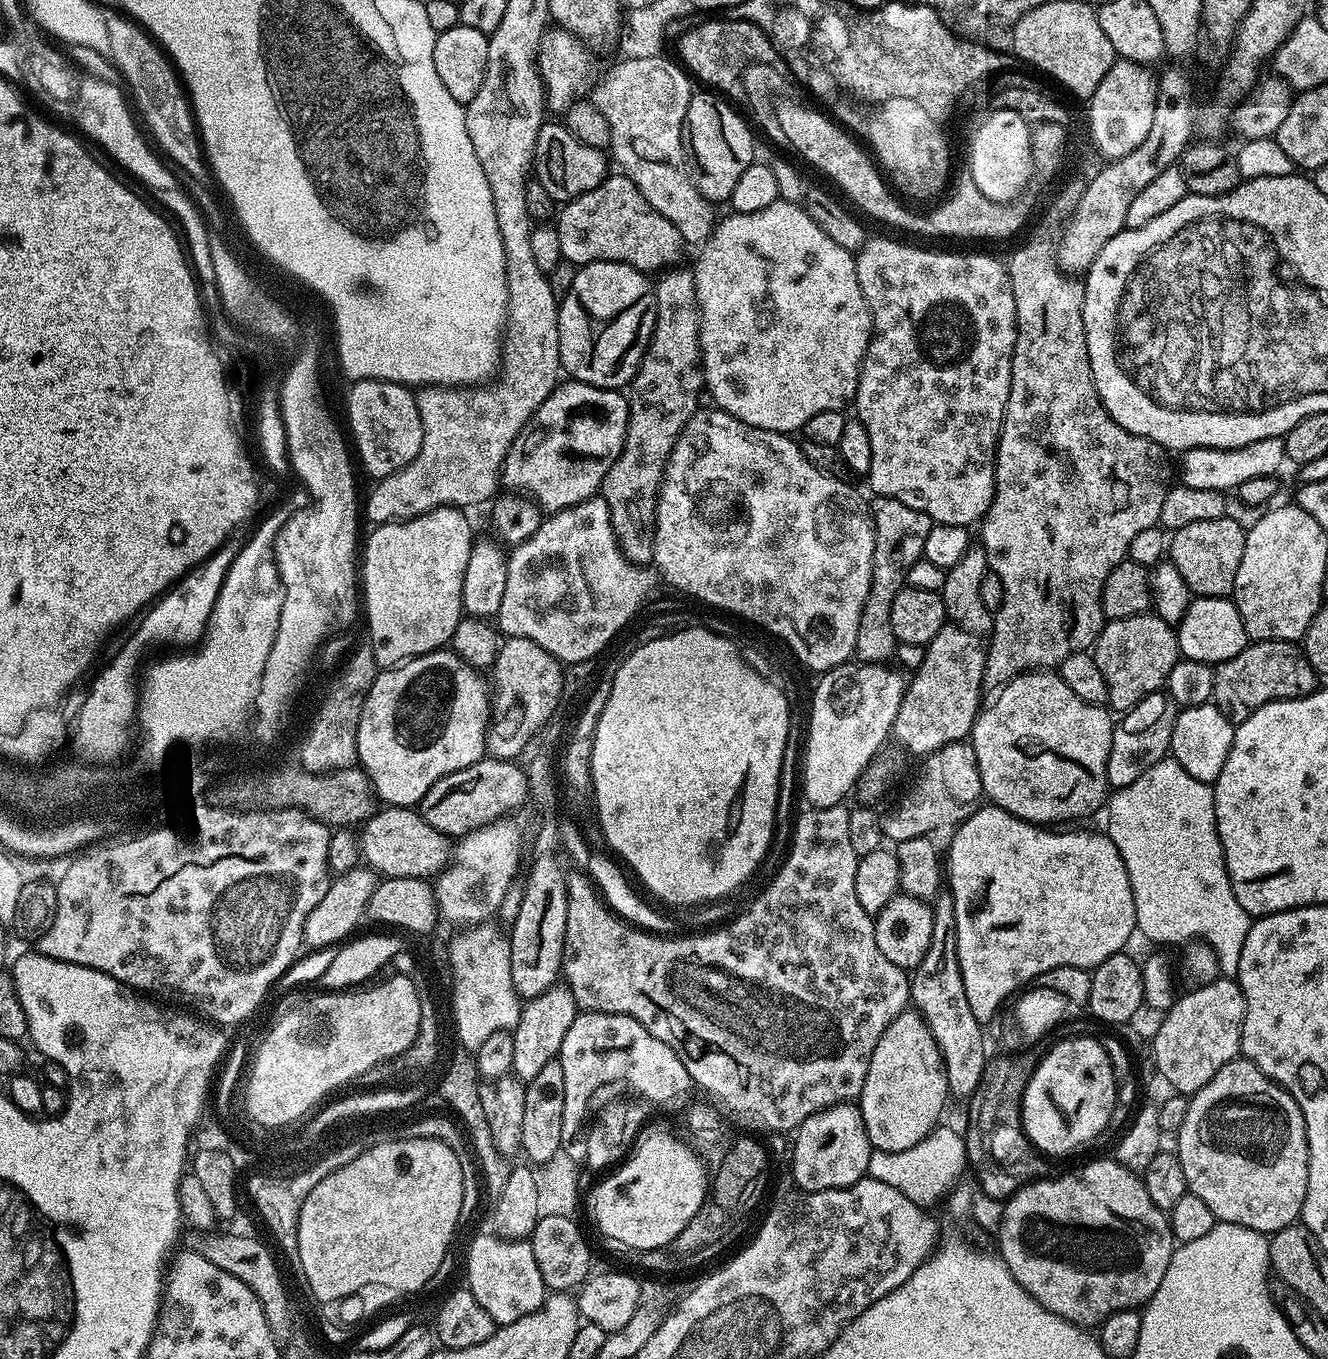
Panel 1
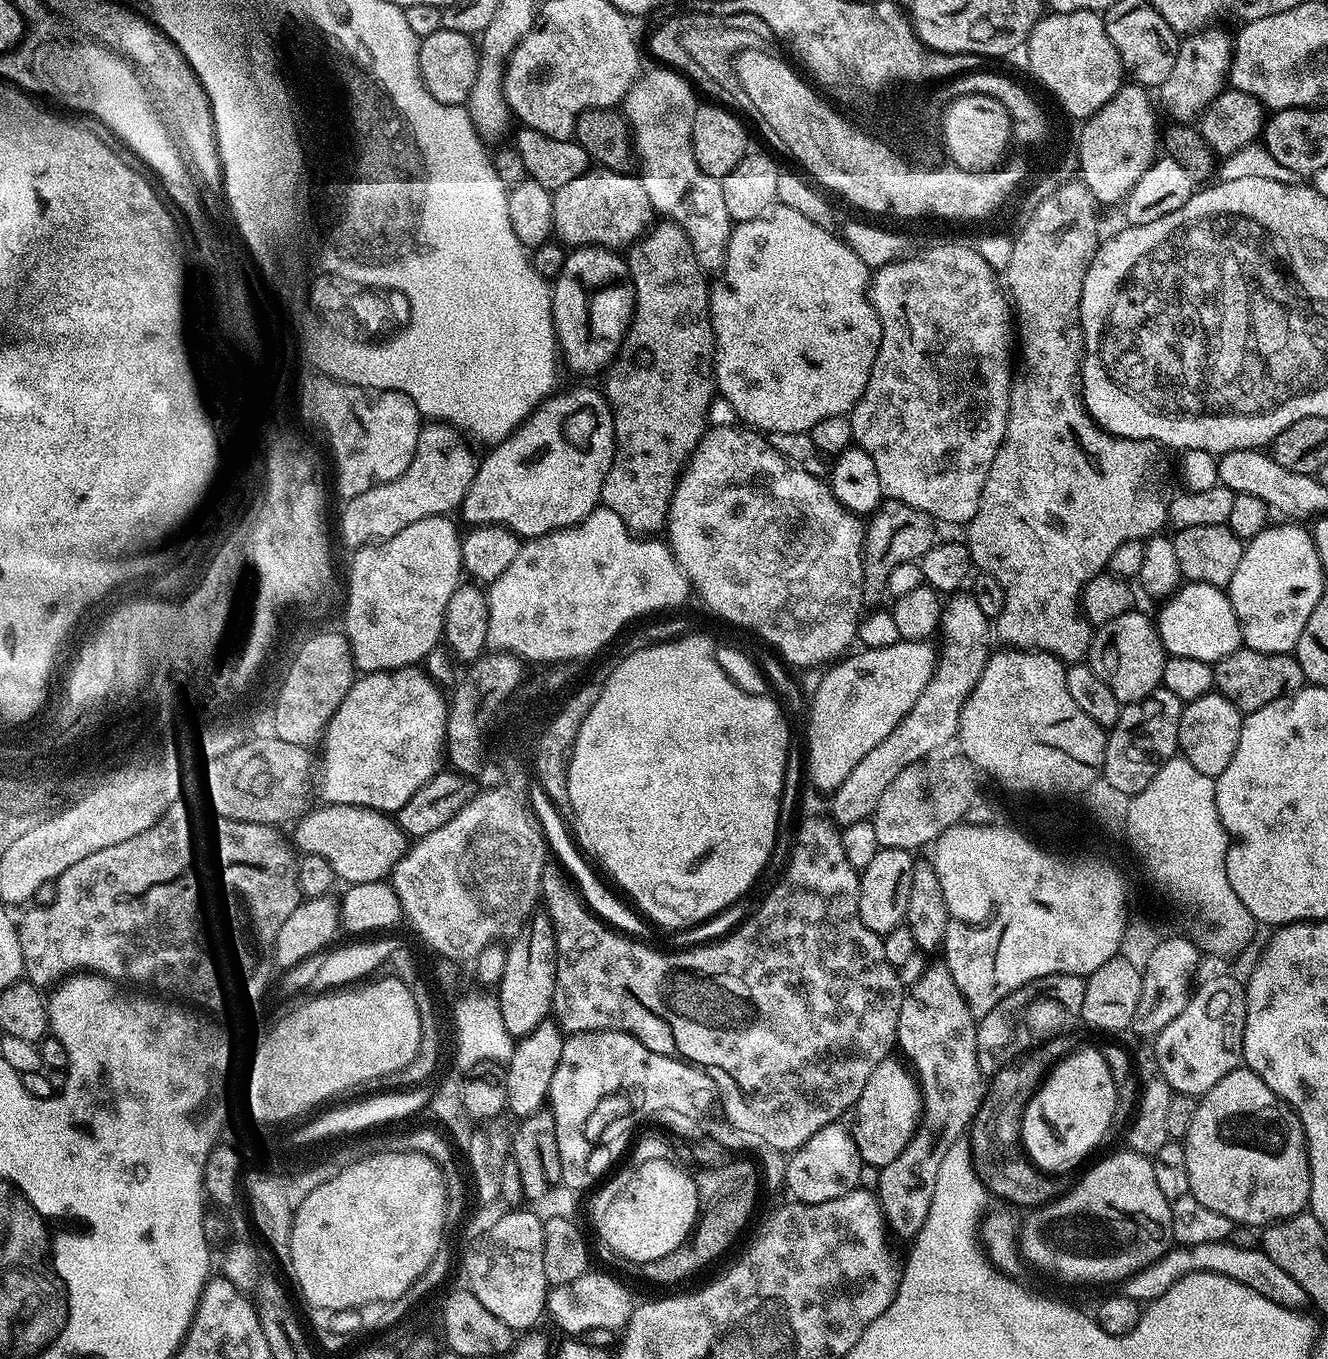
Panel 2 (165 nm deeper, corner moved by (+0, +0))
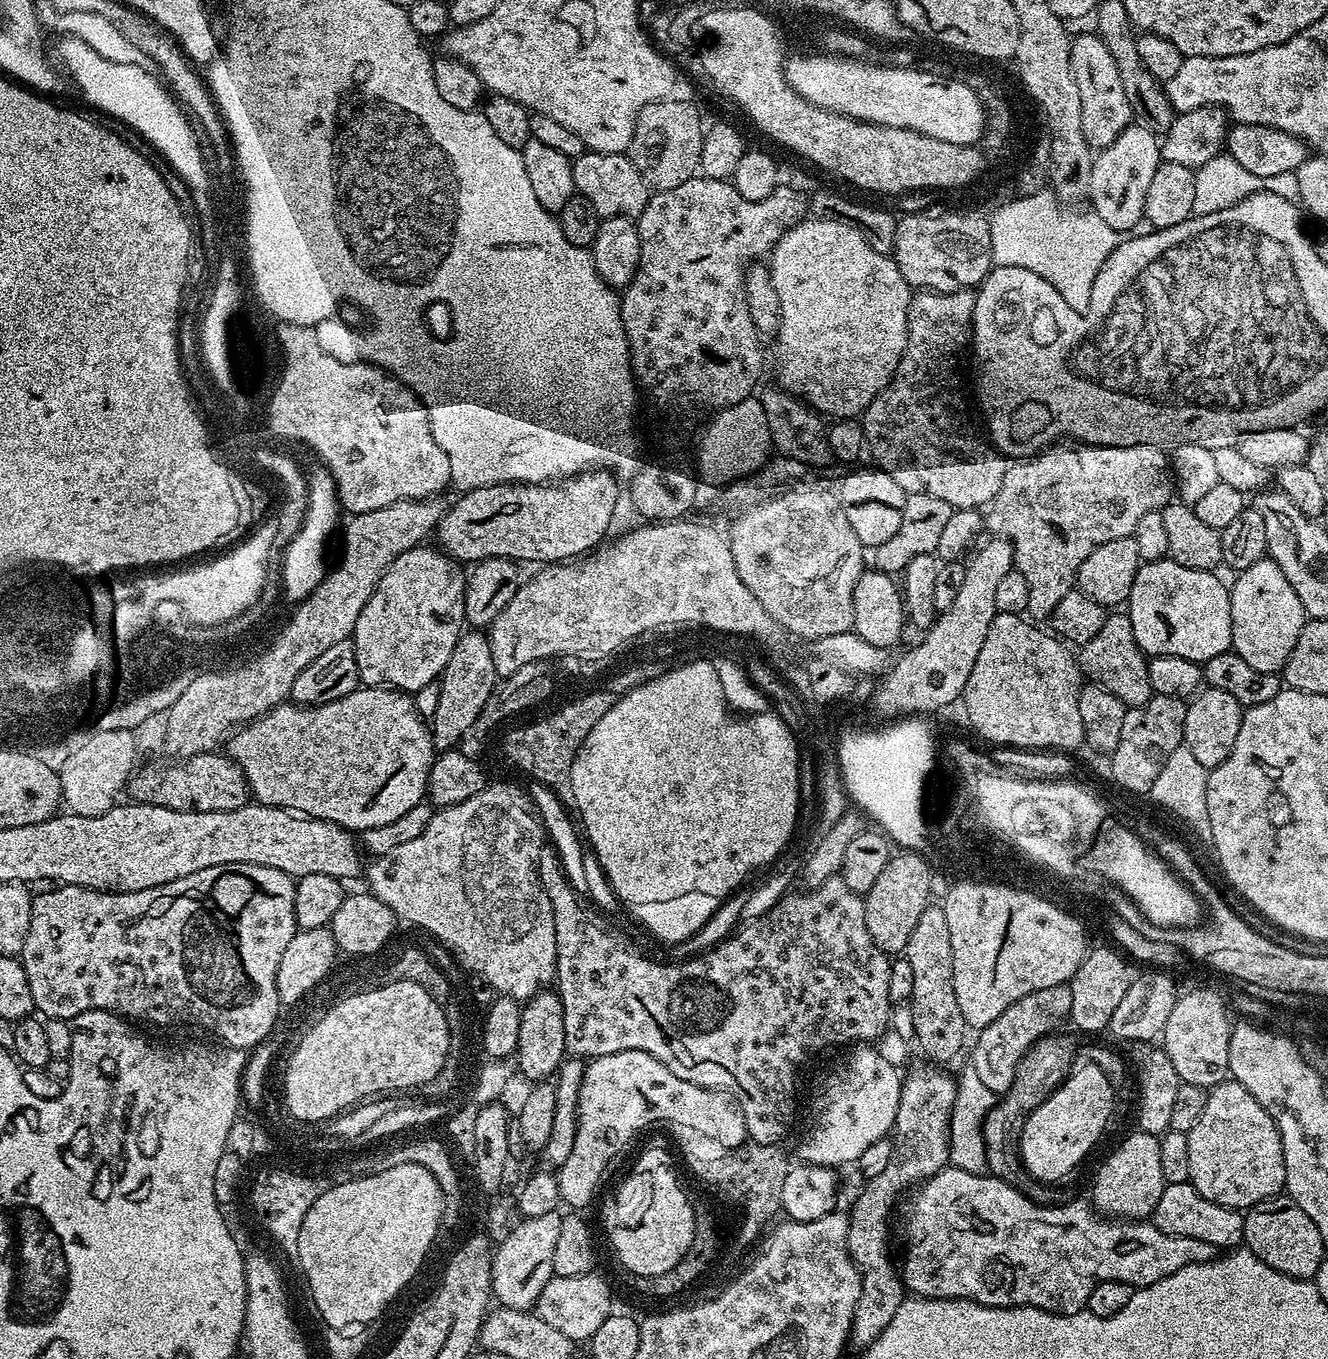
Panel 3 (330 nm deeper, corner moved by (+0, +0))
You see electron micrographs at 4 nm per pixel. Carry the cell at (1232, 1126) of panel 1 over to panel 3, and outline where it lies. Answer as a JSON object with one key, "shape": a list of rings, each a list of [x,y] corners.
{"shape":[[[1225,1078],[1222,1083],[1209,1091],[1206,1110],[1202,1110],[1198,1122],[1187,1132],[1190,1170],[1188,1179],[1210,1202],[1218,1202],[1227,1208],[1252,1210],[1263,1200],[1285,1191],[1286,1166],[1283,1164],[1283,1142],[1275,1119],[1254,1098],[1254,1094],[1233,1078]]]}

